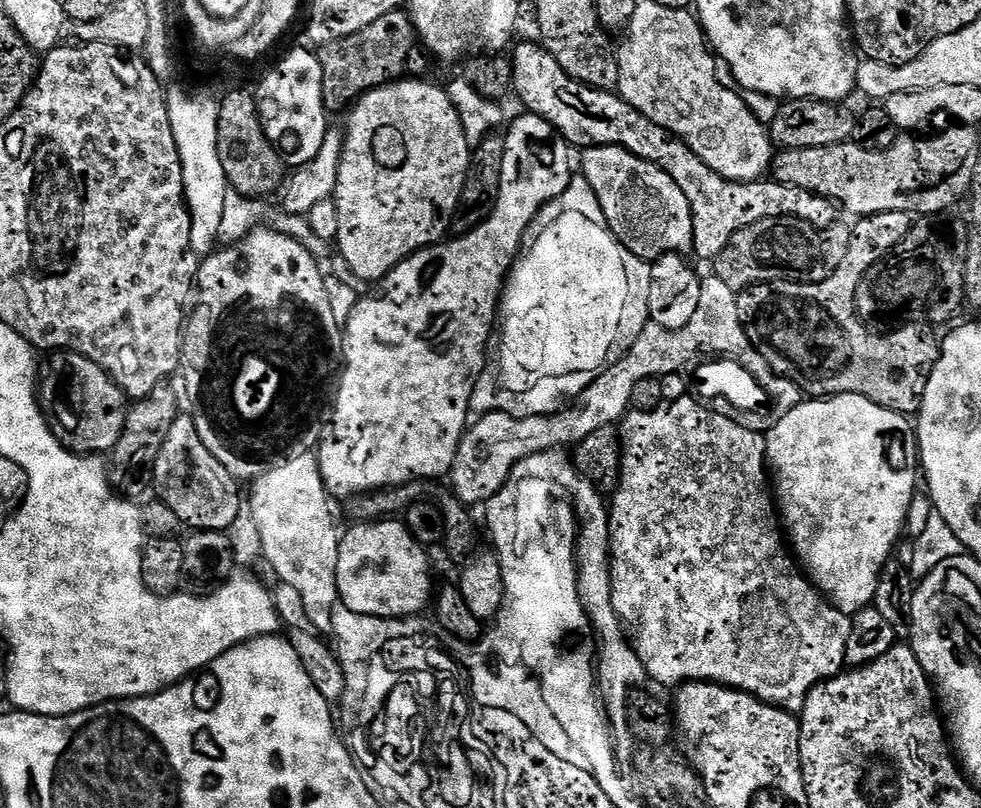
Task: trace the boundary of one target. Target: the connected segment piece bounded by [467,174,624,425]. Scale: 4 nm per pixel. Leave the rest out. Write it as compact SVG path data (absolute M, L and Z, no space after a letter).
M574 174L570 184L559 197L562 214L556 220L560 220L560 222L558 224L554 222L552 228L544 232L544 236L540 238L540 242L536 244L536 248L532 250L528 260L522 264L522 268L517 273L511 273L509 280L505 283L498 309L498 335L494 346L494 357L485 363L483 371L476 380L468 407L468 425L475 424L486 414L492 412L506 413L512 417L538 417L557 411L564 402L562 401L564 398L566 398L565 400L575 399L595 379L594 374L601 371L600 360L604 360L604 352L608 352L608 344L612 344L612 336L616 336L616 320L620 320L620 308L624 308L624 264L620 264L620 252L616 252L616 248L619 248L621 244L612 244L614 235L604 224L601 204L597 202L597 195L594 194L590 182L586 181L583 174Z

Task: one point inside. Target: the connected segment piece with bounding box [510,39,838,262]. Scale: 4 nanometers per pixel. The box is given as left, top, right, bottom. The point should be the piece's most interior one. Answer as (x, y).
(588, 117)

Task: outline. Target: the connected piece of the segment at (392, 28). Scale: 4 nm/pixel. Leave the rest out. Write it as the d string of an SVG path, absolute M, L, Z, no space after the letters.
M404 10L382 14L378 22L370 22L370 26L346 38L338 38L323 45L318 55L322 66L324 107L332 114L340 111L343 113L371 88L380 88L407 76L423 77L430 63L430 57L424 51L424 45L421 44L416 27L412 24L411 15Z

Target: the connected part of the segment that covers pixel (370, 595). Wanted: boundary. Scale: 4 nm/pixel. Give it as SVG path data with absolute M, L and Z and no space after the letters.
M379 520L353 525L339 539L337 564L337 588L339 599L350 611L361 615L382 618L415 617L432 598L434 587L430 580L430 566L423 546L415 541L405 523L398 520Z

